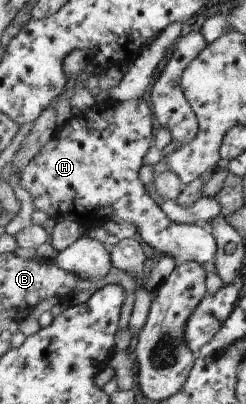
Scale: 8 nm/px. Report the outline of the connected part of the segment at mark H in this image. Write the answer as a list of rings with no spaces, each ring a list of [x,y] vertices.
[[[148,97],[141,100],[114,102],[107,99],[97,106],[73,115],[57,127],[56,134],[45,144],[21,175],[21,186],[30,194],[36,210],[55,220],[69,218],[84,225],[108,221],[135,224],[145,247],[173,256],[177,264],[189,261],[214,263],[218,241],[202,224],[173,222],[154,195],[151,186],[139,181],[143,158],[154,140],[154,110]]]

